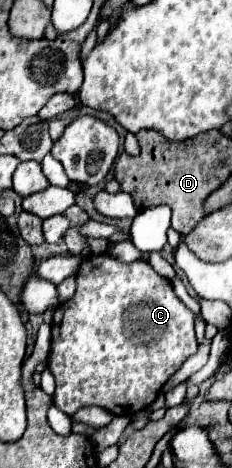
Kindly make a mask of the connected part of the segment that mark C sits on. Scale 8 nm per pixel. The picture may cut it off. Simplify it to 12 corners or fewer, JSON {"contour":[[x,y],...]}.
{"contour":[[88,255],[52,319],[54,405],[132,417],[198,349],[148,261]]}

